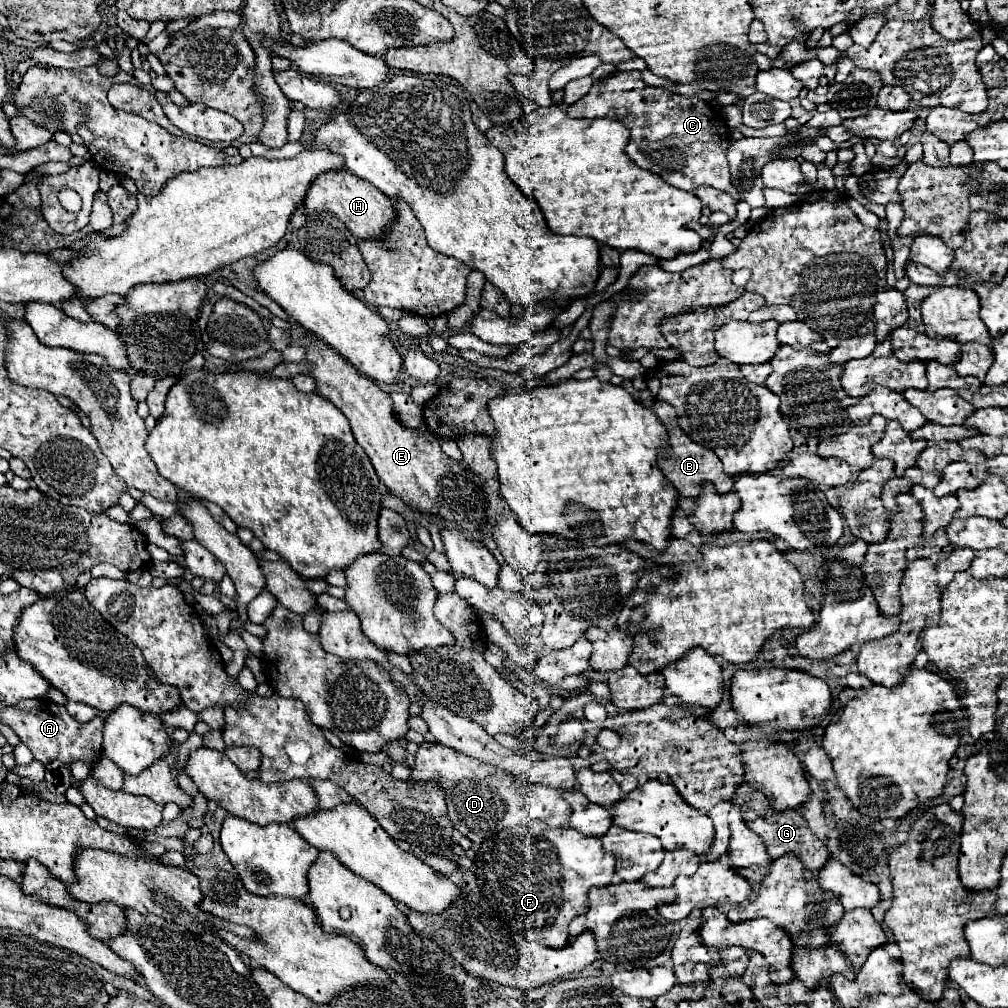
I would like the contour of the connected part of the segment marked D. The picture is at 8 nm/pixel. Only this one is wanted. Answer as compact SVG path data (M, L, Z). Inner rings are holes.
M423 742L417 750L415 766L411 768L411 780L441 780L441 786L447 796L449 818L453 826L467 836L473 844L485 842L497 830L513 828L513 826L529 826L531 822L543 820L549 822L551 818L567 818L571 814L571 806L565 802L559 790L547 786L519 786L515 778L505 770L495 770L485 762L465 756L457 750L451 750L441 744Z

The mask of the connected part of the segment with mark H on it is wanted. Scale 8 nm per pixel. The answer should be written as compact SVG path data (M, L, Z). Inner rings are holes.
M347 170L321 174L311 184L303 212L305 212L305 216L313 214L313 212L317 212L317 214L329 212L329 214L337 216L355 238L363 238L363 240L379 240L389 230L391 222L395 220L395 208L393 208L391 198L387 198L375 186L371 186L369 182L357 178L355 174L351 174Z

